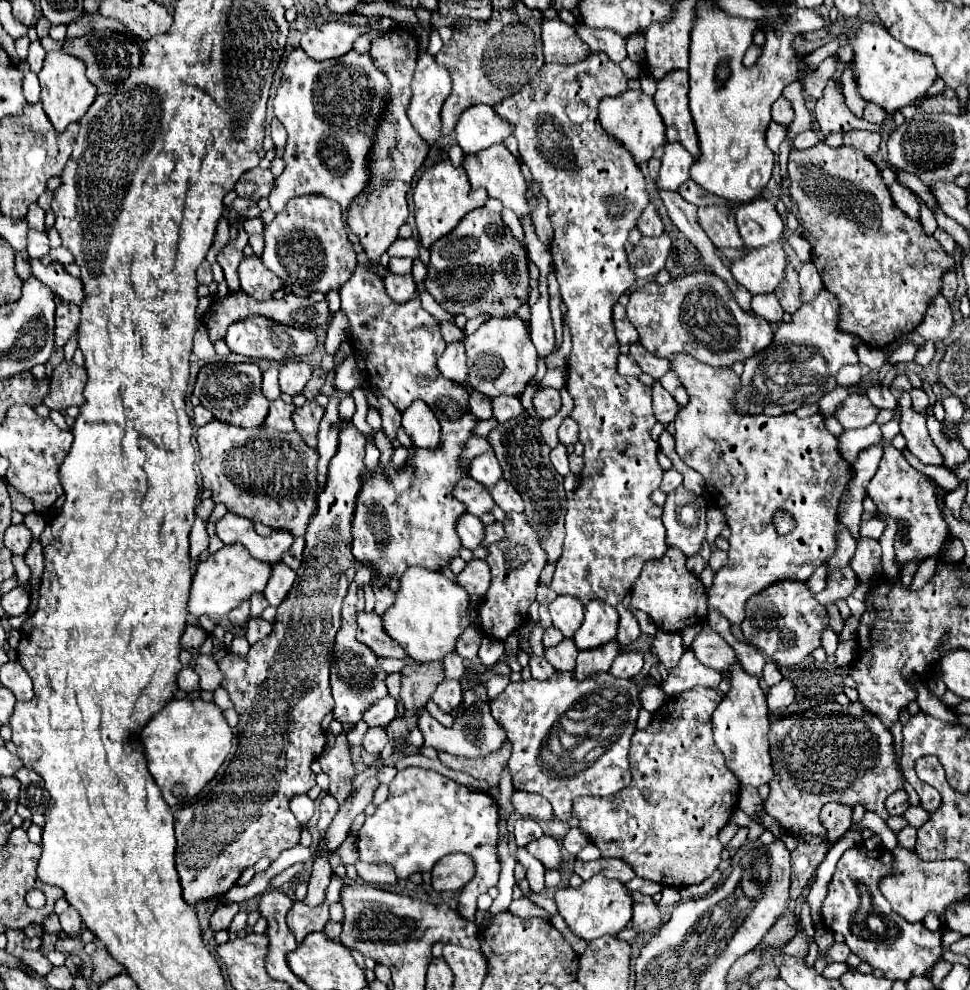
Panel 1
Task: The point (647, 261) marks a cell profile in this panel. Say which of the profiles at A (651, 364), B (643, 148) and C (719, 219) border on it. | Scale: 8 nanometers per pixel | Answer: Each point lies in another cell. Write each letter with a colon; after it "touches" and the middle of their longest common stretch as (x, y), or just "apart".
A: apart
B: apart
C: apart

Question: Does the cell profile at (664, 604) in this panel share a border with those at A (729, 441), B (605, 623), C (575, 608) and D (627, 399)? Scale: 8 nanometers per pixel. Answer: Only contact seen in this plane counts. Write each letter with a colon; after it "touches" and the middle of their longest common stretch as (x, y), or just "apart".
A: touches (706, 601)
B: apart
C: apart
D: touches (648, 563)

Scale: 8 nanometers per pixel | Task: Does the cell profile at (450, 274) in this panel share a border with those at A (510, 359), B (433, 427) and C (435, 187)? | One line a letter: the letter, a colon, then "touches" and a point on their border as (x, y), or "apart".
A: touches (503, 317)
B: apart
C: touches (454, 227)

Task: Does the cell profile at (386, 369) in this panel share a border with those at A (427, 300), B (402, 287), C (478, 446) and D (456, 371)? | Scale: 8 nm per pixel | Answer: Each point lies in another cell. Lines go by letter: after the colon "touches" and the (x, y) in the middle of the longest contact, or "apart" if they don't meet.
A: touches (427, 310)
B: touches (392, 298)
C: touches (464, 444)
D: touches (447, 378)

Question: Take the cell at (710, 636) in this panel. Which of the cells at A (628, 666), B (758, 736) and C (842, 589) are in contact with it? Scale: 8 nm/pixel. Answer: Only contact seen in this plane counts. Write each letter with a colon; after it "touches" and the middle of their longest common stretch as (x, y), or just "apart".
A: apart
B: touches (731, 664)
C: apart

